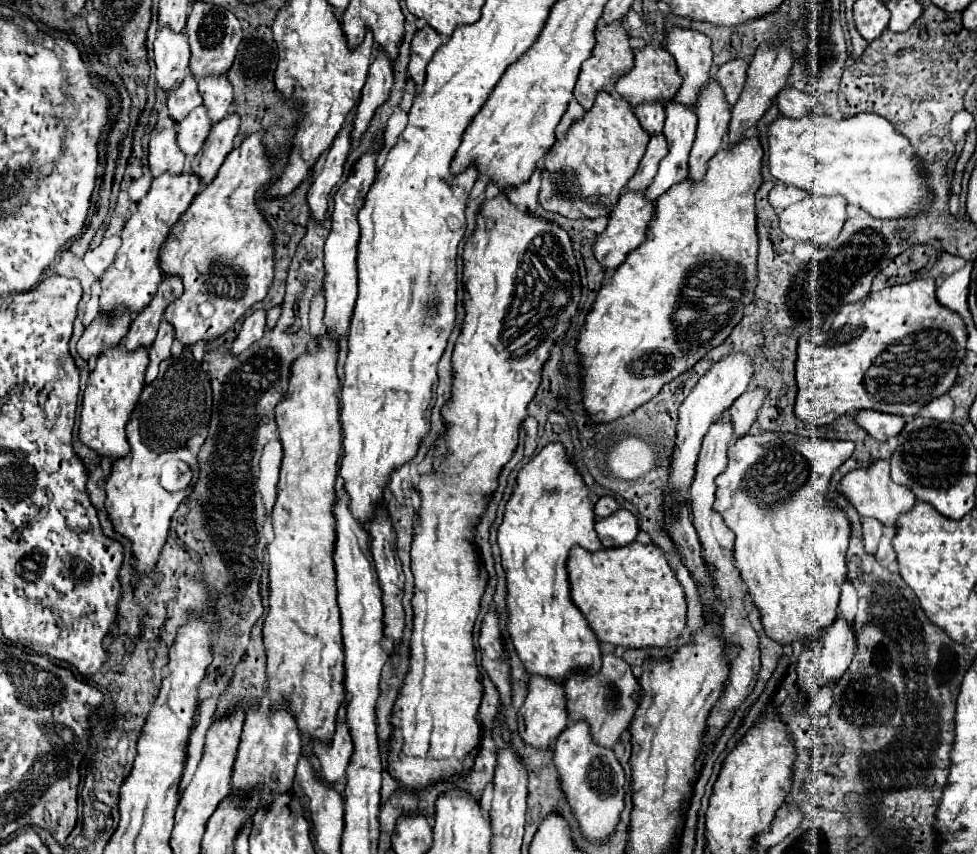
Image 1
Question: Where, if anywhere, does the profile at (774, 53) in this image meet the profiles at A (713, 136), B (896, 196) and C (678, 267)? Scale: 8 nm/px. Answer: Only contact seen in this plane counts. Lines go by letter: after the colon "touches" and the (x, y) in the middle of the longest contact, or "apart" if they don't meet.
A: touches (728, 125)
B: touches (778, 92)
C: touches (742, 140)

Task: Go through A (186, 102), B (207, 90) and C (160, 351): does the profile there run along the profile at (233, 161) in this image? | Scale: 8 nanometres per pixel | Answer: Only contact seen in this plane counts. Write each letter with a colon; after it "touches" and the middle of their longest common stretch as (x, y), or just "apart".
A: apart
B: touches (220, 120)
C: touches (170, 327)

